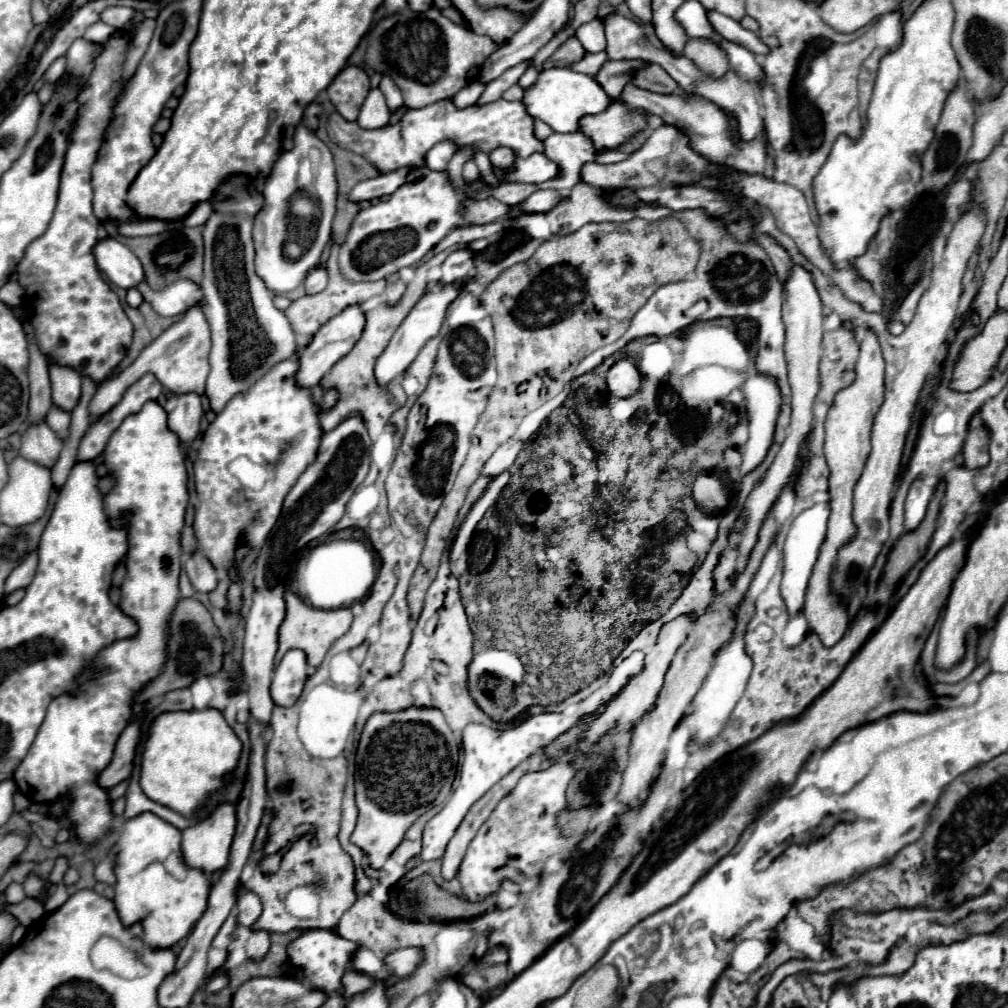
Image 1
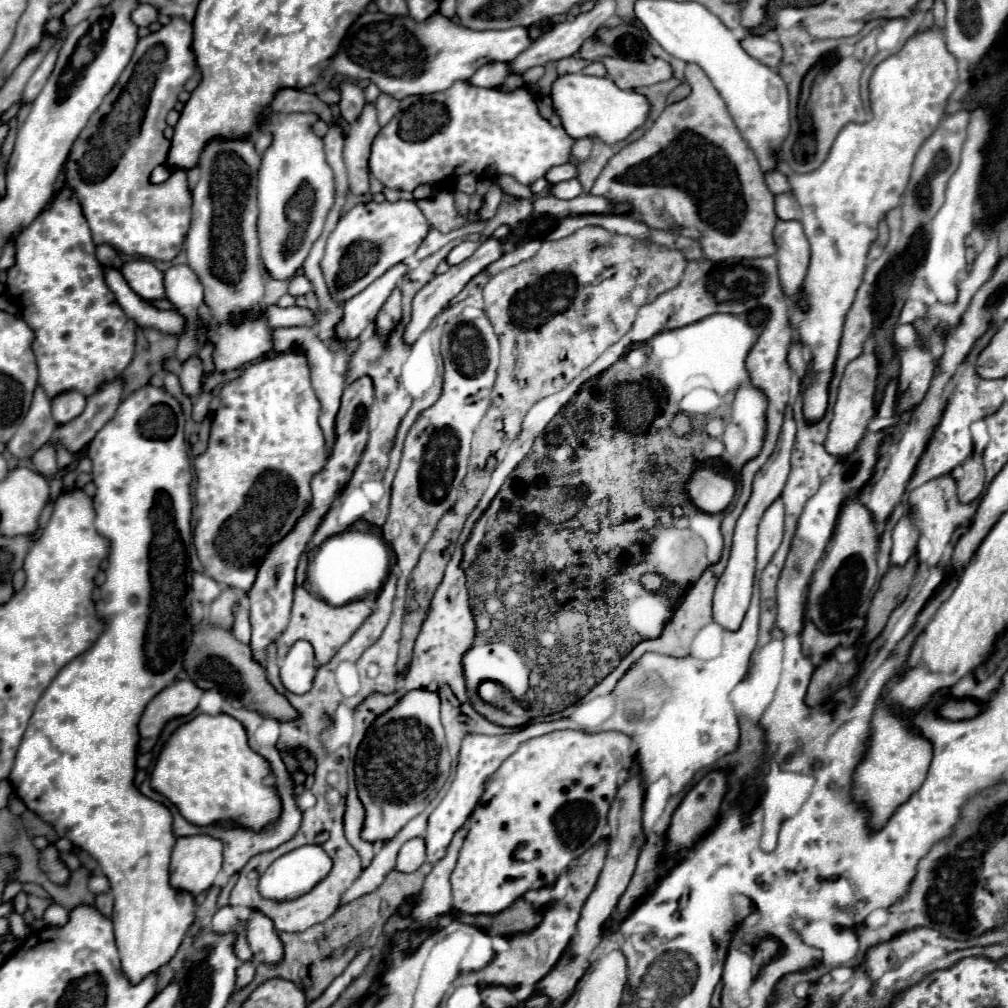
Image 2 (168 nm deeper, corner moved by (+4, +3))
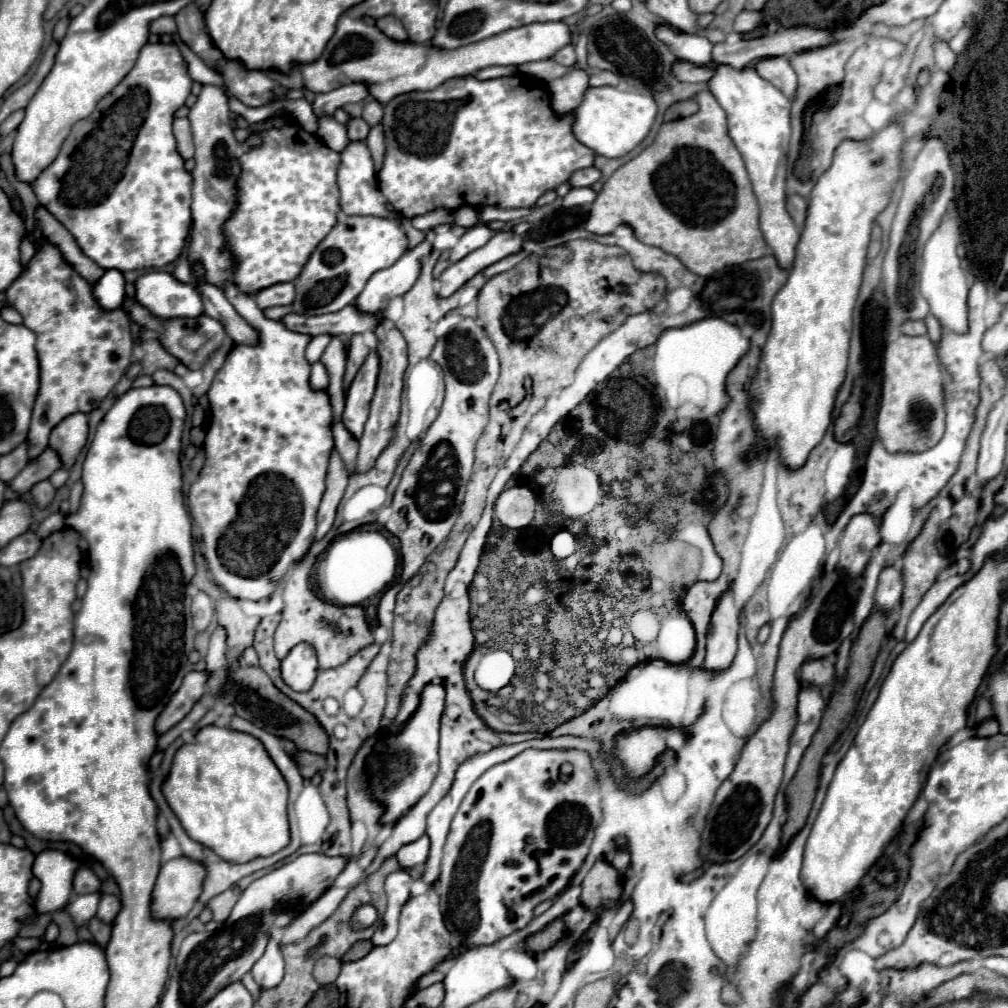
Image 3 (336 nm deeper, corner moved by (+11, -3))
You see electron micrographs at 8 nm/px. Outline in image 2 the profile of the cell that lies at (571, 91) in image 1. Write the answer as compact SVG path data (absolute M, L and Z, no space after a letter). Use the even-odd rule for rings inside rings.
M586 74L560 76L552 86L552 102L562 118L562 126L572 138L600 138L606 144L626 140L648 120L650 114L650 102L646 96L634 90L620 90L610 78Z

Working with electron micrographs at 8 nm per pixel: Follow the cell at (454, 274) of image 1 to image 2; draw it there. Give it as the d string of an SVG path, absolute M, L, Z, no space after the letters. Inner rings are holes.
M464 240L462 244L458 244L458 246L448 254L446 262L448 262L448 264L460 264L460 262L464 262L466 258L470 258L470 256L474 254L474 250L476 250L476 248L478 248L478 244L476 244L476 242Z

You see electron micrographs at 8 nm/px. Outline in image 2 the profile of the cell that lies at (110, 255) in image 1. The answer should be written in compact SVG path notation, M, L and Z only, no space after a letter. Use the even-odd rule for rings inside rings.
M134 260L120 270L132 290L146 300L164 300L164 272L158 270L150 260Z

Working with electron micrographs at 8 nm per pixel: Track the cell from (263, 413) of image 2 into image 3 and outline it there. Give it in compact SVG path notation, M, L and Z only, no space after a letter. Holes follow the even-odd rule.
M229 284L225 288L225 296L227 300L235 306L235 310L253 326L257 328L259 332L259 344L257 346L233 346L233 350L227 354L225 358L225 364L221 366L221 370L215 374L213 378L213 384L207 392L209 396L209 404L211 404L211 424L209 424L209 430L207 430L207 436L205 436L205 464L197 476L197 480L191 484L189 488L189 494L187 494L187 504L189 504L189 510L191 510L191 516L193 520L197 522L197 526L201 528L201 552L203 552L203 558L207 560L207 568L209 568L209 574L213 578L213 582L223 588L229 596L233 598L243 598L243 600L261 600L261 598L267 598L273 594L277 582L283 578L287 566L293 562L293 560L299 560L307 554L309 546L313 544L315 540L315 514L317 514L317 508L319 508L319 502L321 502L321 496L325 492L325 472L327 472L327 460L329 460L329 452L333 448L333 434L331 434L331 422L333 422L333 416L331 416L331 404L329 404L329 396L325 392L313 392L309 388L309 368L311 364L305 360L305 346L309 344L311 336L307 334L297 334L297 332L291 332L287 330L281 322L277 320L267 320L261 312L261 308L257 306L255 298L253 296L245 296L235 284Z

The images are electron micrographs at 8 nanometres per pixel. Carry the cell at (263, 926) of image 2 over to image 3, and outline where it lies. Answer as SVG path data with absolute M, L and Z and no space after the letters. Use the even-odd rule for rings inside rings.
M271 938L263 956L253 964L251 974L261 988L275 988L283 978L281 946Z

